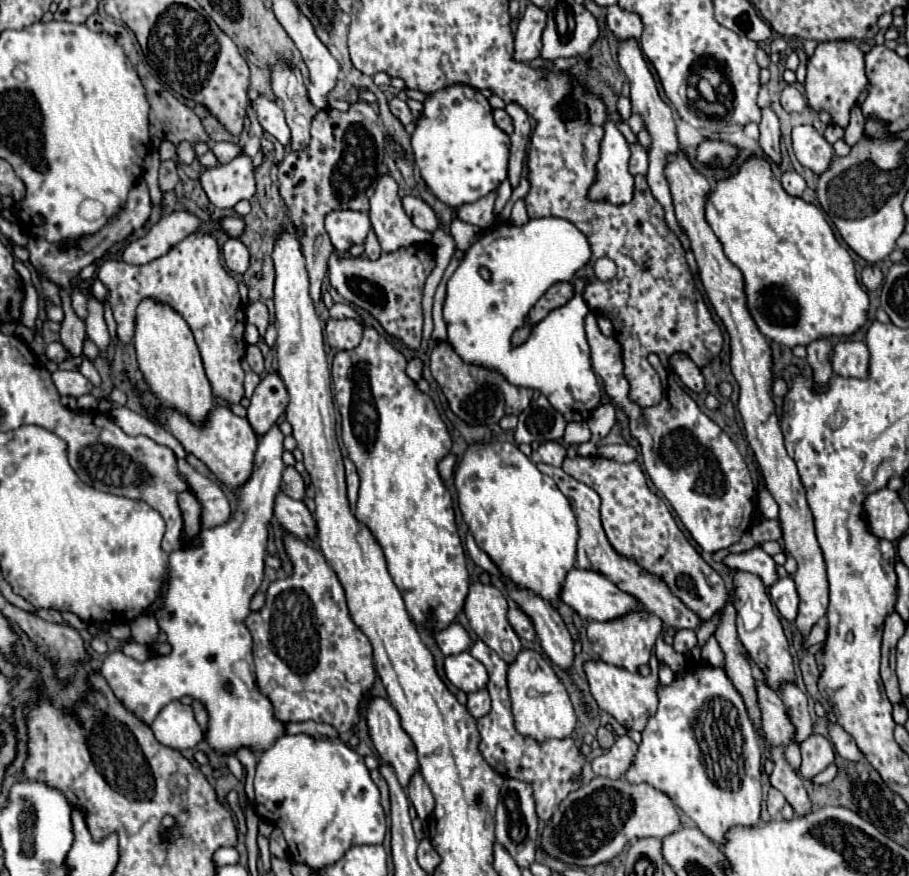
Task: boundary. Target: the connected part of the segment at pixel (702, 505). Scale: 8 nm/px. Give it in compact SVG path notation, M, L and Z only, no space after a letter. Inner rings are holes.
M650 357L652 367L662 379L662 401L654 407L646 407L642 413L652 429L652 453L650 459L644 459L644 467L652 479L652 483L664 493L664 497L670 501L674 511L678 513L684 527L690 531L694 541L708 553L716 553L720 549L726 549L740 541L746 527L750 529L754 521L754 481L750 477L750 471L744 463L744 457L740 455L738 447L732 443L732 439L710 419L706 417L696 401L674 381L672 373L660 363L658 357Z

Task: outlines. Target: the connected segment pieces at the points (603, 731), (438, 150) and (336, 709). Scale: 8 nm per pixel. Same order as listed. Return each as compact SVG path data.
M598 727L598 733L596 733L596 741L600 743L600 747L602 749L610 749L612 745L614 745L614 733L612 731L608 731L606 727Z
M454 85L444 91L430 95L424 101L424 111L418 117L418 127L412 133L412 151L414 161L420 167L422 179L432 189L432 193L450 207L462 207L478 201L486 193L498 189L498 185L508 177L508 157L510 157L510 139L508 135L494 125L492 107L486 97L476 89L466 85Z
M310 547L310 555L290 555L290 561L294 561L294 573L288 579L272 581L266 591L264 607L260 611L252 611L244 621L254 639L256 683L272 701L276 717L282 723L312 719L332 725L338 733L350 731L360 719L360 701L364 693L372 689L376 679L372 645L350 619L344 589L324 555Z

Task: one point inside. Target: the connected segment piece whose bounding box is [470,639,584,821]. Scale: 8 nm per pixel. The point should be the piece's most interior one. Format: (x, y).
(551, 767)

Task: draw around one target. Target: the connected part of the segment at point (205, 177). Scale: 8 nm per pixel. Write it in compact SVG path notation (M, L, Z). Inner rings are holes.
M240 153L228 165L216 165L200 175L200 183L212 205L226 209L256 193L254 167L250 155Z

